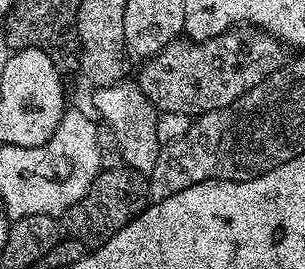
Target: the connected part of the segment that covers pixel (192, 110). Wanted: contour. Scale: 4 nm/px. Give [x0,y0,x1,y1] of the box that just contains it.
[137,30,289,118]

